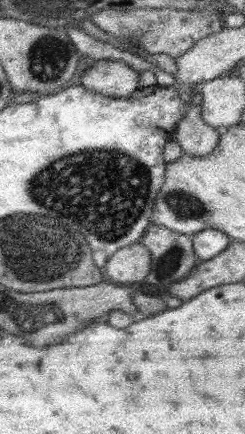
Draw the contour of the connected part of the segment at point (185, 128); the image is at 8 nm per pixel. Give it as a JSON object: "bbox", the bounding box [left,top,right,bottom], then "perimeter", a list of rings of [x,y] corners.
{"bbox":[173,100,220,156],"perimeter":[[[197,100],[186,102],[185,116],[174,128],[173,135],[189,156],[207,156],[220,139],[217,129],[202,119]]]}

